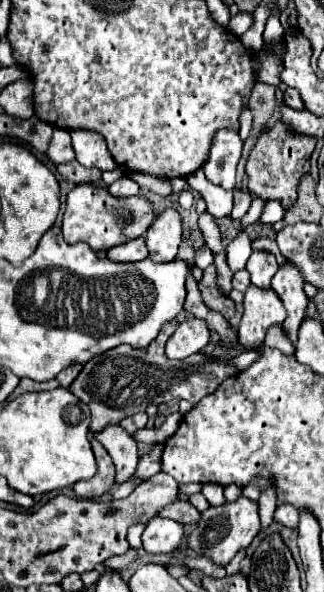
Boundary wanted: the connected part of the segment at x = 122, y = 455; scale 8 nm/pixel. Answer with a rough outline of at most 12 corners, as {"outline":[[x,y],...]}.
{"outline":[[119,424],[93,438],[105,446],[125,482],[139,462],[137,442]]}

